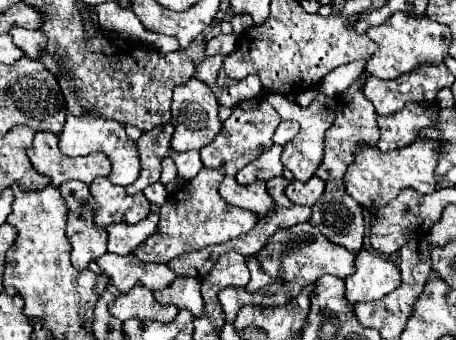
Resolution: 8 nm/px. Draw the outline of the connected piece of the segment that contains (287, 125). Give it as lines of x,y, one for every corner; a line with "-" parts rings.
281,122
281,126
275,132
275,144
285,146
291,138
295,138
297,132
299,132
299,124
297,122

